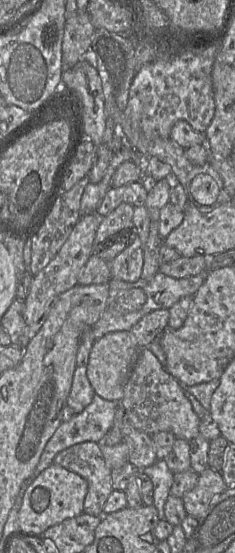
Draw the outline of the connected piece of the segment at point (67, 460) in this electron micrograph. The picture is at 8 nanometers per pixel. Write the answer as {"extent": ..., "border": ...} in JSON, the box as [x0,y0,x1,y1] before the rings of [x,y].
{"extent":[54,442,114,517],"border":[[[83,442],[75,444],[56,455],[54,464],[83,477],[88,483],[83,512],[103,517],[104,505],[114,490],[111,472],[104,460],[101,444]]]}

